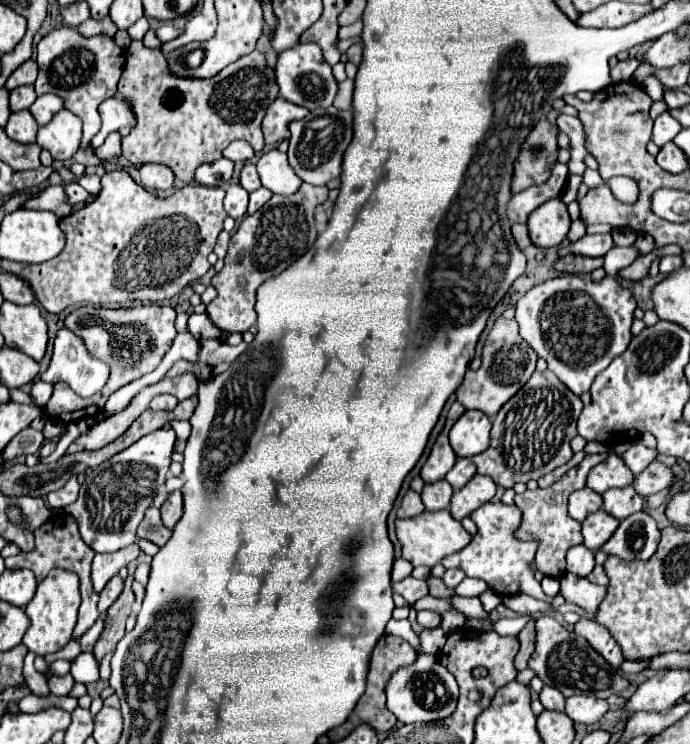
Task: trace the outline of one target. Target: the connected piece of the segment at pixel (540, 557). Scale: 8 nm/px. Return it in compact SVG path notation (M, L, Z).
M598 453L598 455L586 455L580 465L570 469L562 479L558 479L554 485L546 489L534 489L534 491L524 491L522 495L516 495L516 507L522 511L522 525L518 527L516 537L522 541L538 541L538 551L536 551L536 569L542 575L556 577L560 579L564 575L564 555L570 547L582 543L580 535L580 523L568 515L568 495L576 489L582 489L586 485L586 475L588 471L602 463L608 453Z

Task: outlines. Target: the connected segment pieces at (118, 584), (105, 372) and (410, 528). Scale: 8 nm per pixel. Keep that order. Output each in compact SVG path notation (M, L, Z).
M114 575L110 581L108 581L108 585L102 589L102 593L100 593L100 601L98 601L98 611L100 613L104 613L116 599L118 599L118 595L122 593L122 579L118 577L118 575Z
M62 327L56 335L56 341L54 341L54 353L52 353L52 361L48 365L48 369L42 373L42 381L46 383L56 383L56 381L66 381L78 395L82 397L92 397L94 393L98 393L106 381L108 381L108 375L110 375L110 367L96 359L94 355L90 355L90 351L86 349L84 341L74 335L70 329Z
M448 509L442 511L424 511L410 519L398 519L396 521L396 537L402 545L402 557L410 561L412 565L426 565L434 567L440 563L446 555L460 551L470 543L470 533L462 527L460 521L452 519Z

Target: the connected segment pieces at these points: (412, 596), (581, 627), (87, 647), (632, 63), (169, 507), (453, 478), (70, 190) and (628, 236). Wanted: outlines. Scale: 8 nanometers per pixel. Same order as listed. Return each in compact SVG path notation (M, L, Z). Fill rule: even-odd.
M406 577L398 583L392 583L392 589L398 591L410 605L416 603L420 597L428 595L428 583L424 579L414 579L414 577Z
M580 619L576 625L574 625L574 631L578 635L582 635L594 651L598 651L614 669L620 669L622 661L624 661L624 655L618 647L618 643L612 639L612 635L606 631L606 627L602 627L600 623L596 621L588 621L588 619Z
M104 615L82 635L82 639L78 641L80 643L80 647L82 647L82 653L88 653L88 651L92 651L92 647L94 647L94 643L96 643L96 639L98 639L98 635L102 633L102 629L104 629Z
M628 57L624 61L618 61L616 67L612 67L612 79L618 83L618 81L628 81L632 77L632 73L638 69L642 59L636 59L636 57Z
M174 491L170 493L170 497L164 501L164 505L160 507L160 513L162 513L162 521L168 529L172 529L180 517L182 517L182 493L180 491Z
M456 459L454 467L448 471L446 479L448 479L448 483L450 483L454 489L460 489L460 487L464 487L464 483L470 481L474 475L476 475L476 467L474 467L474 463L472 463L470 459Z
M72 183L65 186L65 191L68 195L68 202L71 205L75 205L79 202L85 201L89 196L89 193L78 183Z
M614 229L612 231L612 237L614 237L614 245L634 245L636 231L630 231L630 229Z

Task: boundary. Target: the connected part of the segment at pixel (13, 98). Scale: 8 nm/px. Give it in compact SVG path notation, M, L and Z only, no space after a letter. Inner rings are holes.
M22 85L22 87L16 87L14 91L10 91L10 109L12 111L28 109L34 101L36 101L34 85Z

